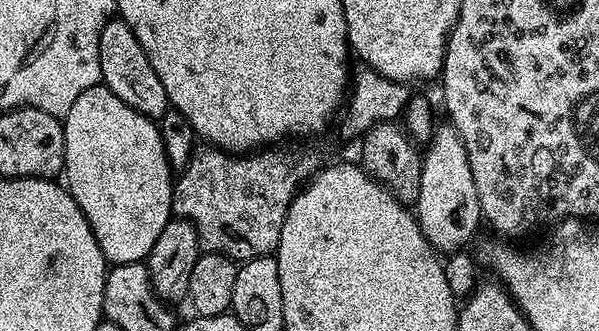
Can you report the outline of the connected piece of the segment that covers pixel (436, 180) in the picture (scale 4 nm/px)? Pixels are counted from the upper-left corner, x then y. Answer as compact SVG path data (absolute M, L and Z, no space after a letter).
M451 124L438 125L434 129L423 150L421 160L421 179L419 180L419 200L415 207L417 223L425 239L432 244L438 255L448 256L464 251L465 246L473 238L477 225L482 225L479 192L475 192L475 176L471 176L471 160L467 160L467 148L463 148L463 140L459 132Z

